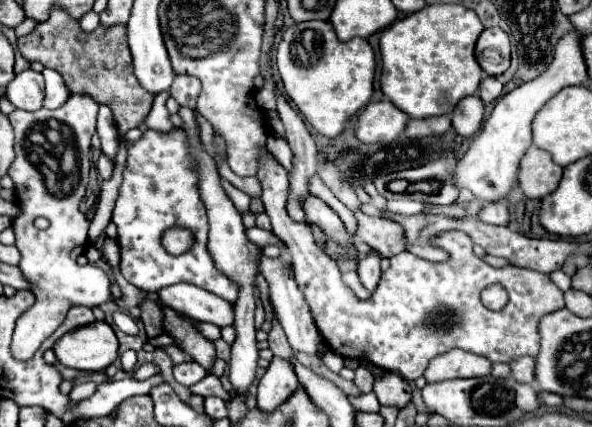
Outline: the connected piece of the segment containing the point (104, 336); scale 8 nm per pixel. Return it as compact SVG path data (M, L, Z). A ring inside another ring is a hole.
M95 321L65 333L53 347L57 359L73 369L101 371L117 359L117 337L111 325Z

